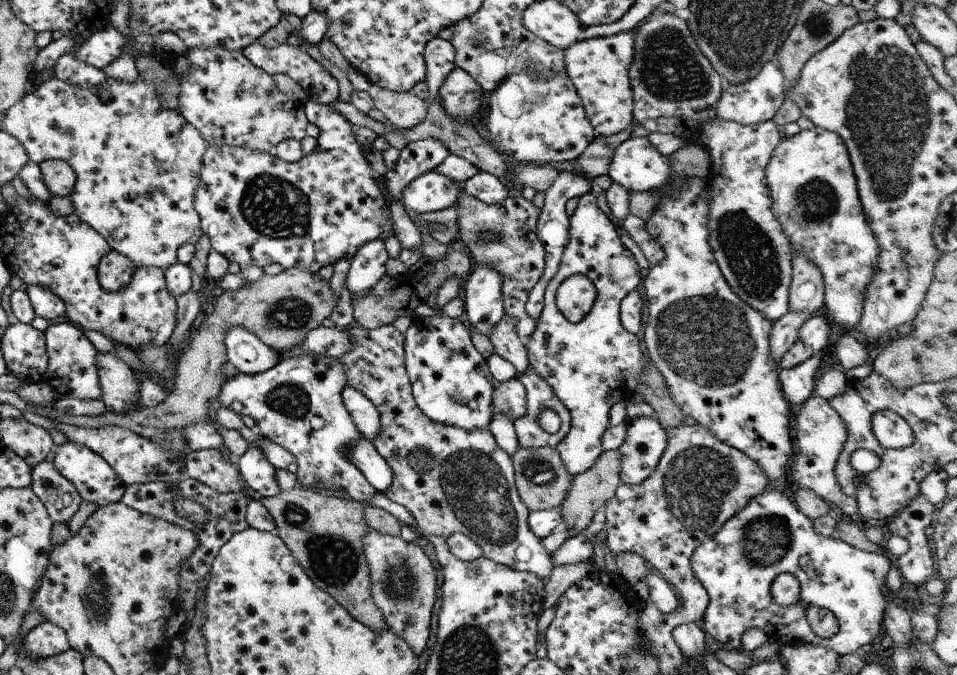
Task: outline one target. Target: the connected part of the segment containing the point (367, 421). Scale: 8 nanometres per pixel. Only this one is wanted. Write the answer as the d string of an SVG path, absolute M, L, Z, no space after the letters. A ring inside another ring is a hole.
M347 385L340 396L353 424L361 432L361 437L367 441L373 440L379 432L379 416L373 404L363 394Z

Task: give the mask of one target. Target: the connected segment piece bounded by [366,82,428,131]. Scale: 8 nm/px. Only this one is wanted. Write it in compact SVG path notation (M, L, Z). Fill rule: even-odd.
M370 84L366 90L376 108L399 131L415 128L427 114L427 107L422 99L417 98L410 91L389 91Z

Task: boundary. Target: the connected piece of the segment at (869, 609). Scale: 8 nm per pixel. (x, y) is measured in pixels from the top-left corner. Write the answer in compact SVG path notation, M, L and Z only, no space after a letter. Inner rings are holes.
M766 487L761 494L751 498L741 510L737 510L717 530L713 536L705 538L689 556L689 566L693 576L703 586L708 604L703 618L703 632L711 636L729 650L742 650L741 634L749 628L759 628L769 638L781 640L784 646L802 644L830 644L837 654L865 652L868 644L875 638L882 627L882 616L887 608L890 593L885 585L885 576L891 568L891 560L880 553L867 553L845 544L836 537L825 538L813 530L812 521L805 518L791 504L781 490ZM780 574L791 574L798 582L799 602L791 606L779 606L770 596L771 582ZM808 605L824 608L833 613L839 630L830 642L815 636L805 618L805 607Z

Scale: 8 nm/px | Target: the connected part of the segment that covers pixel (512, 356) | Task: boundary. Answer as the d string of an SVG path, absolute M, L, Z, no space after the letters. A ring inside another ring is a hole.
M505 315L489 332L489 342L493 353L509 362L517 374L523 374L529 364L526 346L522 339L515 334L515 320Z

